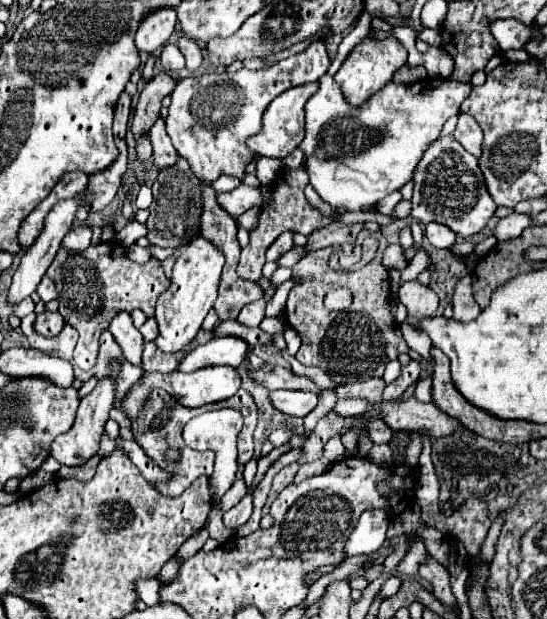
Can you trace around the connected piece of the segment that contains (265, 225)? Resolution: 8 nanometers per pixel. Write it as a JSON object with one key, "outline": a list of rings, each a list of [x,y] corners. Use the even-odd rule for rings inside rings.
{"outline":[[[300,167],[292,173],[280,173],[278,179],[274,181],[274,205],[272,207],[264,207],[262,209],[262,215],[258,219],[258,225],[256,229],[250,231],[250,243],[246,249],[242,249],[242,255],[240,255],[240,263],[238,263],[238,275],[242,279],[250,279],[250,281],[258,281],[262,277],[262,267],[266,263],[264,259],[264,253],[266,249],[270,247],[270,243],[276,241],[276,237],[284,231],[290,231],[290,229],[296,229],[300,231],[302,235],[310,235],[314,229],[318,227],[326,227],[328,223],[332,223],[328,217],[324,217],[320,211],[316,211],[314,207],[308,205],[306,197],[304,197],[304,187],[308,183],[308,175],[306,175],[306,169]]]}

